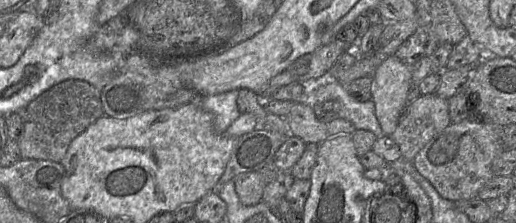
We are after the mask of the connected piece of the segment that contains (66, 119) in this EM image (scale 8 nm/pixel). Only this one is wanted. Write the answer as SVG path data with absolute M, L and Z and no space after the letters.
M66 80L43 92L22 110L23 130L18 138L22 159L60 162L70 143L103 116L100 91L82 80Z

